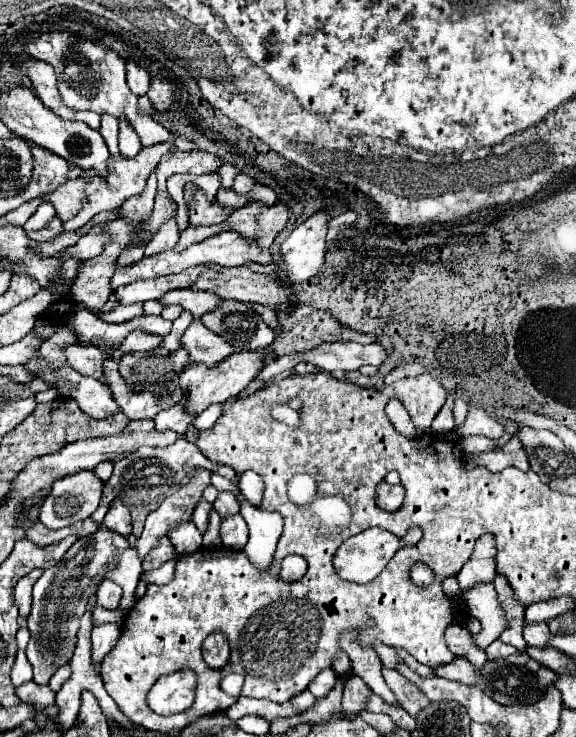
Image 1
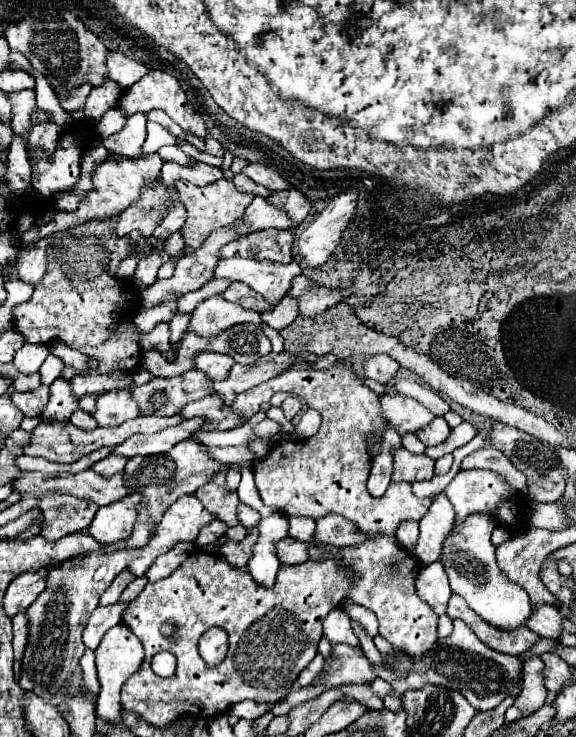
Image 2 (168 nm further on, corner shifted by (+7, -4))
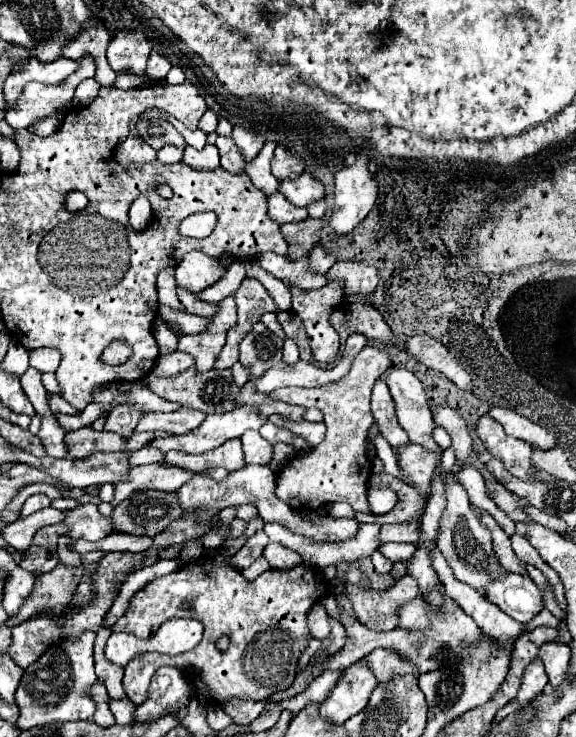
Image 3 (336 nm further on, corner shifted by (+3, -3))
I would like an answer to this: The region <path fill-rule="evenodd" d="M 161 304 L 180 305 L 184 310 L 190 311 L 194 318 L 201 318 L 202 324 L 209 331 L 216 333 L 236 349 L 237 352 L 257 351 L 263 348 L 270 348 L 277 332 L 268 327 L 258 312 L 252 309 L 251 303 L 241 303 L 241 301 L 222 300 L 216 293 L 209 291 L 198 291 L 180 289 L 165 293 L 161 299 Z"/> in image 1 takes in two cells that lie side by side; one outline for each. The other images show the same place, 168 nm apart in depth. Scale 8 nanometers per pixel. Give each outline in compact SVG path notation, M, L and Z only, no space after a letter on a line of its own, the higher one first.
M180 289L165 293L161 299L161 304L180 305L184 310L190 311L194 318L202 318L203 315L213 312L221 304L222 298L218 298L216 293L209 291L198 291L189 289Z
M223 300L217 309L203 315L202 324L236 349L237 352L270 348L277 332L268 327L251 303Z

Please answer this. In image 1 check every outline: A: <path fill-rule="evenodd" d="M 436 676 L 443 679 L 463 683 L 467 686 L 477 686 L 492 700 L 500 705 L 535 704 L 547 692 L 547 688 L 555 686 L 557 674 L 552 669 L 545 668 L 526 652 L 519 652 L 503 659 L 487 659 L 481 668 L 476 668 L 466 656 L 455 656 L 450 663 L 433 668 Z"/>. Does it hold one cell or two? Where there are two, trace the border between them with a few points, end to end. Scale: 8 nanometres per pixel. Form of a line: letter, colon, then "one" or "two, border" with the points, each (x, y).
A: one

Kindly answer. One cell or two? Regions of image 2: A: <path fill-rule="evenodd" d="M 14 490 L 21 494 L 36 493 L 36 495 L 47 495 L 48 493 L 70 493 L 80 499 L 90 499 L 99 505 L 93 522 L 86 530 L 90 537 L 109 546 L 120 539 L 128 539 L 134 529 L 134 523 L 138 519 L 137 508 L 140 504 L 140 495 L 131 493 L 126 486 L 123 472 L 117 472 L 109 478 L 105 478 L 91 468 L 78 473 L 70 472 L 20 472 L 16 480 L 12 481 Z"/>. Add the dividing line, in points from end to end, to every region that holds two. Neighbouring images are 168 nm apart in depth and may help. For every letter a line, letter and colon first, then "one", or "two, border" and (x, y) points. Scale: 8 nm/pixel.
A: two, border (130, 493), (114, 500), (99, 507)

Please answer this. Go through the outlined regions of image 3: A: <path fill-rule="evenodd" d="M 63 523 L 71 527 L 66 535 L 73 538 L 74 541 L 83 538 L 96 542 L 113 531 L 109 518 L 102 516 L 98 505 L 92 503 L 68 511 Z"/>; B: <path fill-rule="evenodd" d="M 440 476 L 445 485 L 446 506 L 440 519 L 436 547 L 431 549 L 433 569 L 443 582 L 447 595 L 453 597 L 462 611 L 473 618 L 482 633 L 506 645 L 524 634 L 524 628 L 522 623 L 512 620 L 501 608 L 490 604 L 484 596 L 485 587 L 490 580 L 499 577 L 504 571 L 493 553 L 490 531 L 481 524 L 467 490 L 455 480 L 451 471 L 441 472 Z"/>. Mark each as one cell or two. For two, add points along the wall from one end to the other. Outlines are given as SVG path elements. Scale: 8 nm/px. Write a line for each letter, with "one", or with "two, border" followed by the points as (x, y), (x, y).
A: one
B: two, border (436, 546), (454, 575), (483, 593)

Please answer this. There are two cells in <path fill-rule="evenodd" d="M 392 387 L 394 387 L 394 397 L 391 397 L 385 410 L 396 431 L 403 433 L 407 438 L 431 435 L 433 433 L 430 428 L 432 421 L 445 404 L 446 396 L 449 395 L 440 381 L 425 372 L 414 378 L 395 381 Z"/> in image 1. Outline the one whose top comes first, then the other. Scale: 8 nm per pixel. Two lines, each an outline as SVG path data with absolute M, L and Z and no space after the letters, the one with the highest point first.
M425 372L414 378L395 381L392 387L394 398L404 405L412 418L417 436L431 435L432 421L449 395L440 381Z
M391 397L385 410L396 431L403 433L404 437L407 438L415 438L417 436L417 429L413 425L412 418L398 399Z

